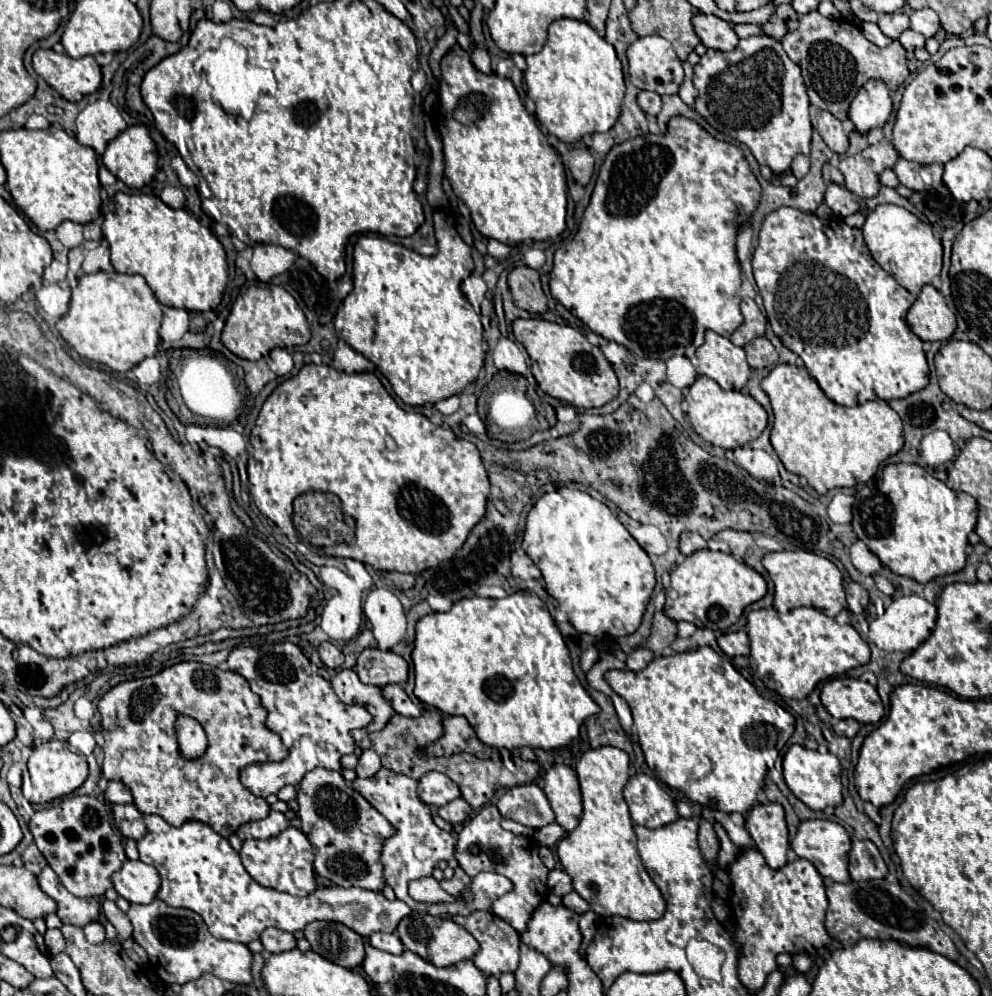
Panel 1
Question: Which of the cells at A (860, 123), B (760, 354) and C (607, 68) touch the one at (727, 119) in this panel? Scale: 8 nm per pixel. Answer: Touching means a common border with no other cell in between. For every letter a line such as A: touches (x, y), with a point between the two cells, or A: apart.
A: apart
B: apart
C: apart

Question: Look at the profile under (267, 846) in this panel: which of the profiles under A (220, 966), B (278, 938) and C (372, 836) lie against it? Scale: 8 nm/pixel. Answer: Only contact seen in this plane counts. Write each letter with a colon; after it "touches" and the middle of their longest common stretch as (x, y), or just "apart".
A: apart
B: apart
C: touches (312, 849)

